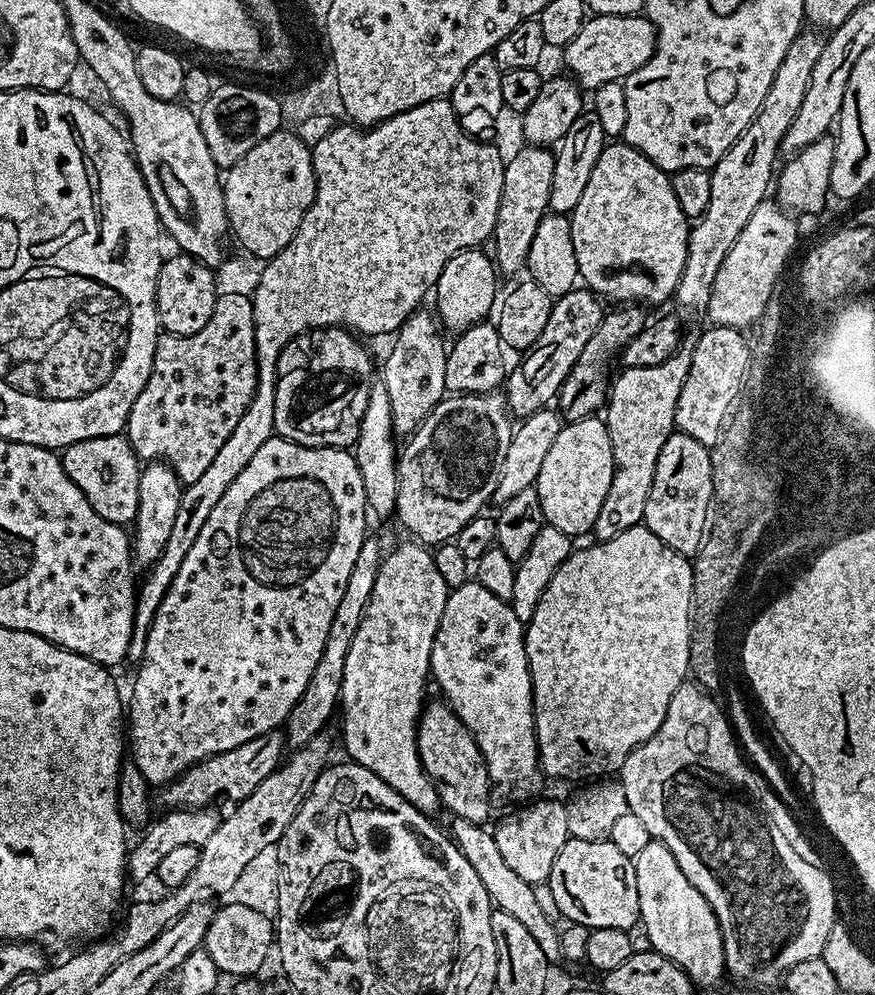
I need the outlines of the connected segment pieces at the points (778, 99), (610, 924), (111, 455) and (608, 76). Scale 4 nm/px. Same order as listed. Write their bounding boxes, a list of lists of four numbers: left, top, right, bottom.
[[674,30,825,313],[547,838,640,930],[62,435,142,526],[562,15,656,90]]

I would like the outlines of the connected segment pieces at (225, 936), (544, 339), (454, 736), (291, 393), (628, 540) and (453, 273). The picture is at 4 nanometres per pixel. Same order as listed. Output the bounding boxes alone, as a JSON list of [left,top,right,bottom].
[[202,900,275,978],[506,286,606,418],[416,698,490,824],[274,326,374,449],[524,523,692,782],[434,248,498,334]]

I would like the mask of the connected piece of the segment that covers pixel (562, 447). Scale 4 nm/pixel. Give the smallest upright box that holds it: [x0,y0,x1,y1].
[534,415,615,537]

